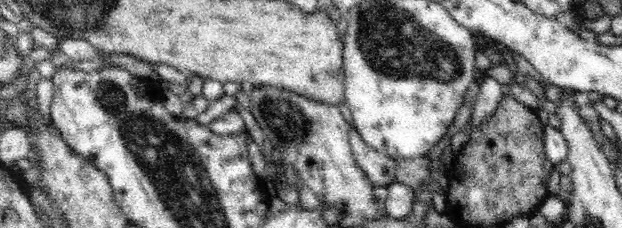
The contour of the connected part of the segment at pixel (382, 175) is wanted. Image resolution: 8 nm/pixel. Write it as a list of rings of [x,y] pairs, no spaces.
[[[355,128],[349,131],[349,143],[356,165],[359,165],[359,168],[367,174],[373,187],[388,186],[389,183],[396,180],[396,161],[368,147]]]

